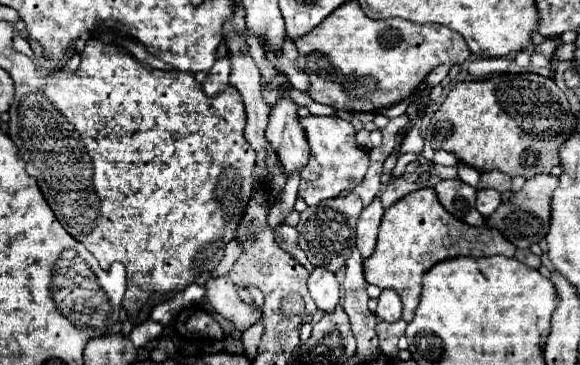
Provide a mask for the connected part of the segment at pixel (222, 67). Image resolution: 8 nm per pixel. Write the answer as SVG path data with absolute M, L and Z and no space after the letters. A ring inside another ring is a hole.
M224 57L212 65L206 81L202 83L202 91L206 95L220 95L228 87L228 67L230 67L228 57Z

